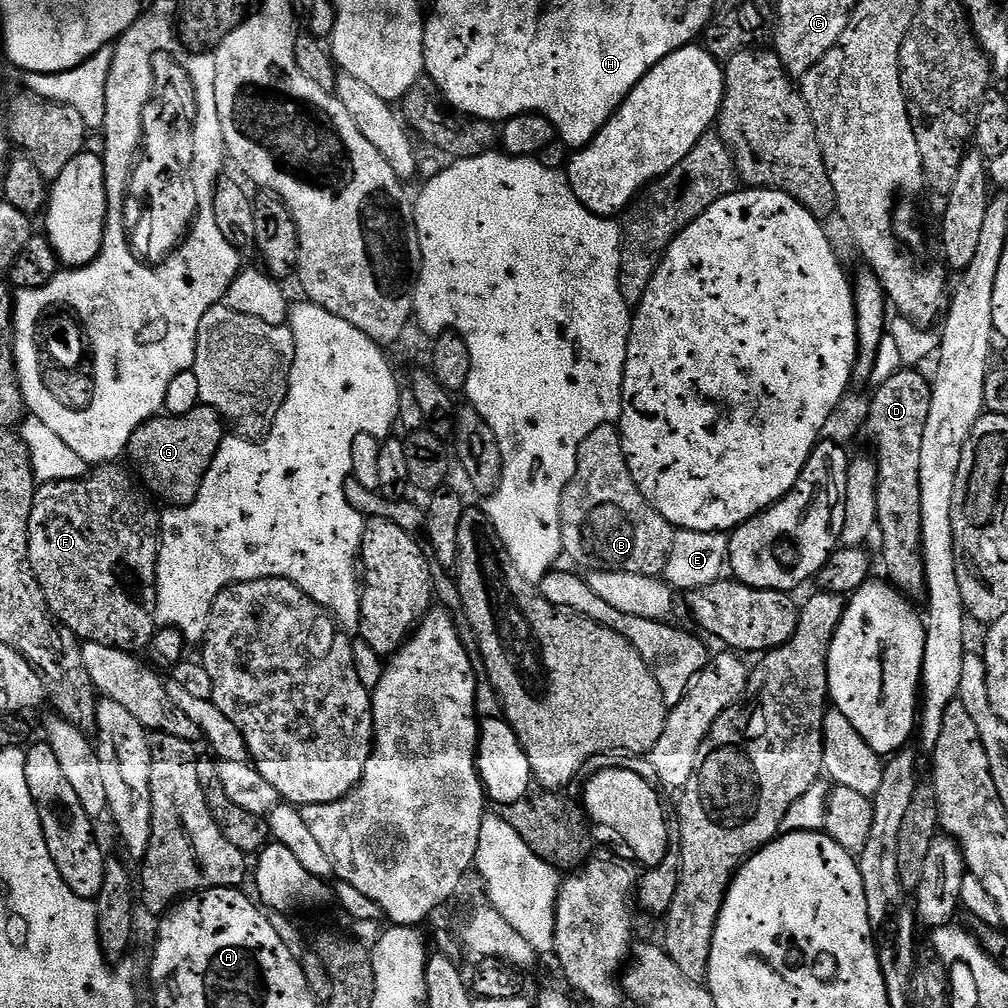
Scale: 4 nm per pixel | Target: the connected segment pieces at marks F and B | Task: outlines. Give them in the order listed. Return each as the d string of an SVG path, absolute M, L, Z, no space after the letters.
M104 462L93 467L83 479L50 481L48 484L40 484L36 489L36 497L30 510L28 557L30 566L34 570L34 578L38 582L38 586L42 586L42 594L46 594L46 602L50 606L50 610L76 637L84 642L108 644L111 648L120 648L124 652L140 654L147 649L152 636L158 629L156 622L156 563L160 557L161 513L158 509L156 510L155 506L157 507L157 505L146 495L145 489L131 475L128 477L119 468L120 466L116 462Z
M603 424L598 426L598 430L594 430L594 434L586 434L586 438L578 450L578 462L574 470L574 478L570 478L570 482L560 499L560 529L562 530L562 546L564 547L563 555L569 556L574 563L581 564L584 570L588 572L625 572L626 574L642 574L643 576L654 577L659 577L663 573L666 562L670 558L670 550L674 546L677 529L673 528L672 523L666 518L662 518L662 514L658 514L658 510L654 510L654 506L650 506L648 499L638 490L638 486L628 469L626 454L620 441L620 430L616 424Z

